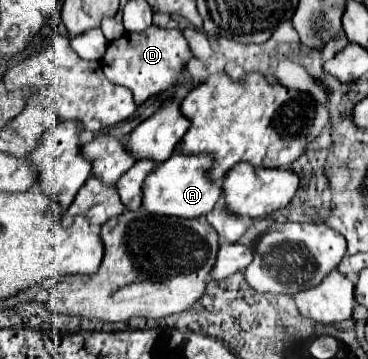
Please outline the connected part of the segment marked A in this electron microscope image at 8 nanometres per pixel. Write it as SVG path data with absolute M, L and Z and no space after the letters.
M173 154L163 164L157 164L155 170L147 176L143 182L143 204L151 214L159 216L177 216L177 218L199 218L213 210L217 200L221 198L221 188L211 182L205 172L211 168L213 158L211 156L185 156L185 154Z

